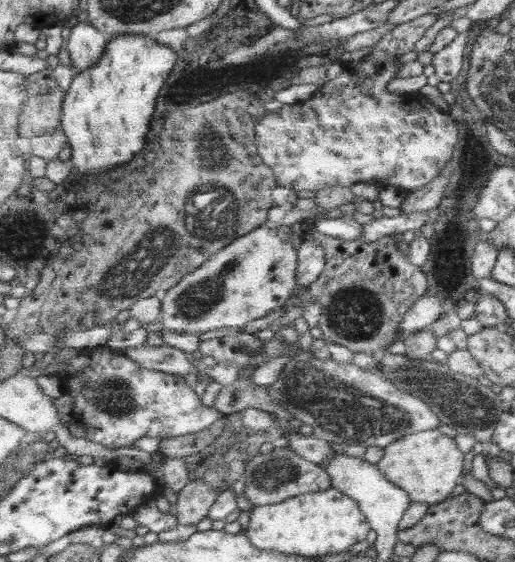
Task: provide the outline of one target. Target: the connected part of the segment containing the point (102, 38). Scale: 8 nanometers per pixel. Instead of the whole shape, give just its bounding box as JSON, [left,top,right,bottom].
[67,22,111,75]

